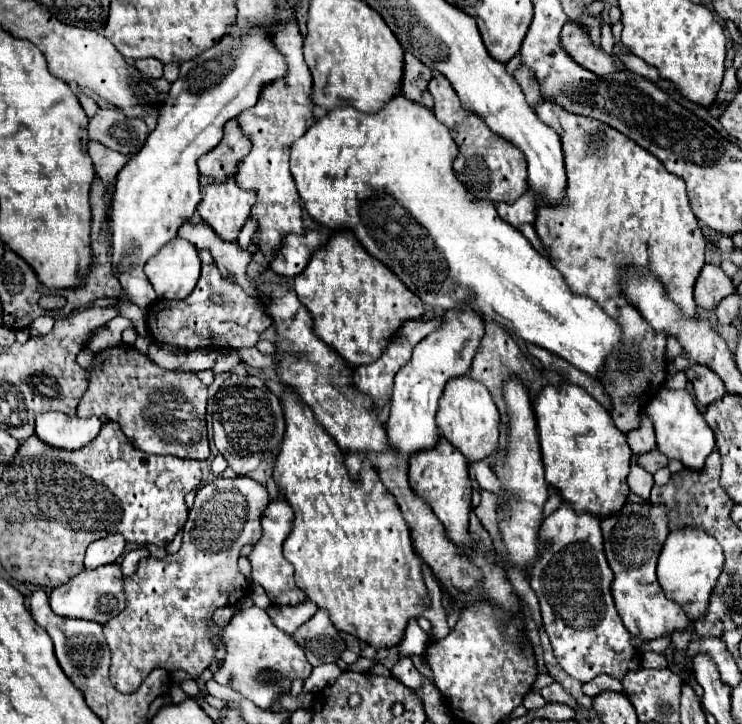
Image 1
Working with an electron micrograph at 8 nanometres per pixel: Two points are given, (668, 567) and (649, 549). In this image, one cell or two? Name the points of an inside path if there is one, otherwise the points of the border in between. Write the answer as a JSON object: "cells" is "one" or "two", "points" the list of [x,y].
{"cells":"two","points":[[670,531],[658,559],[656,569],[657,580],[665,596],[673,600],[673,602],[677,602],[690,618],[690,621]]}

